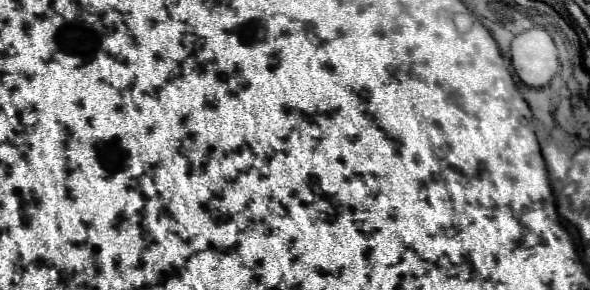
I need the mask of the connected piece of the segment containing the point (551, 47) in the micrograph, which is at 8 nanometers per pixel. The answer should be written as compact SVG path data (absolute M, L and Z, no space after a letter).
M541 26L515 36L511 44L511 62L517 76L533 88L547 86L559 68L557 46Z

